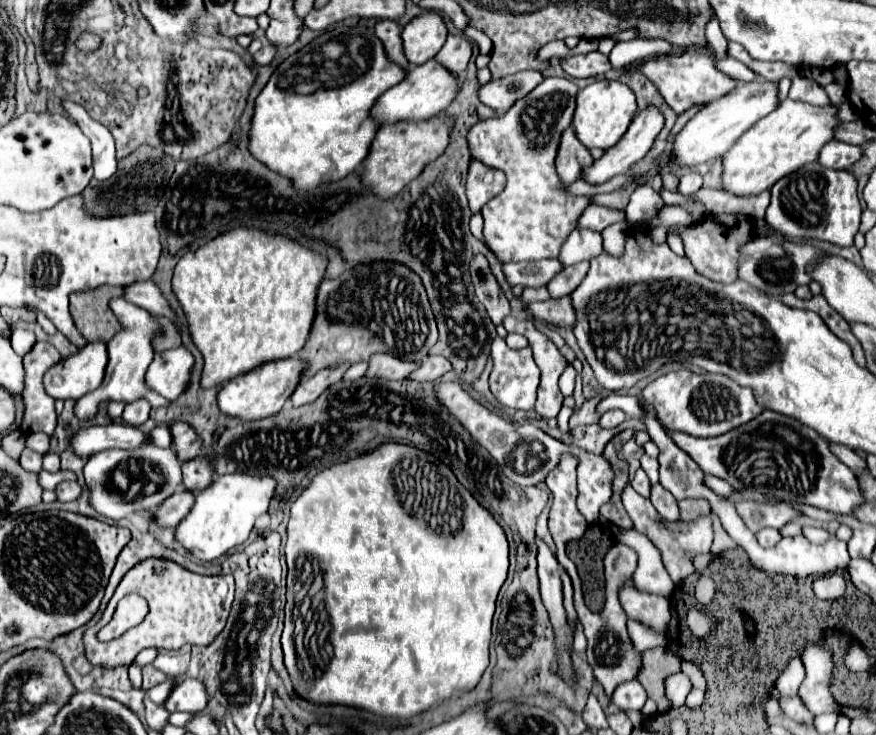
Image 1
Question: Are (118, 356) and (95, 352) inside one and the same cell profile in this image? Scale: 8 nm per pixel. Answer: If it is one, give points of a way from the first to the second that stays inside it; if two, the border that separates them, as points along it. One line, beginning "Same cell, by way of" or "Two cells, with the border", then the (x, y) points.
Two cells, with the border (77, 400), (87, 395), (87, 393), (96, 391), (101, 386), (101, 383), (105, 378), (106, 368), (109, 362), (106, 342)

